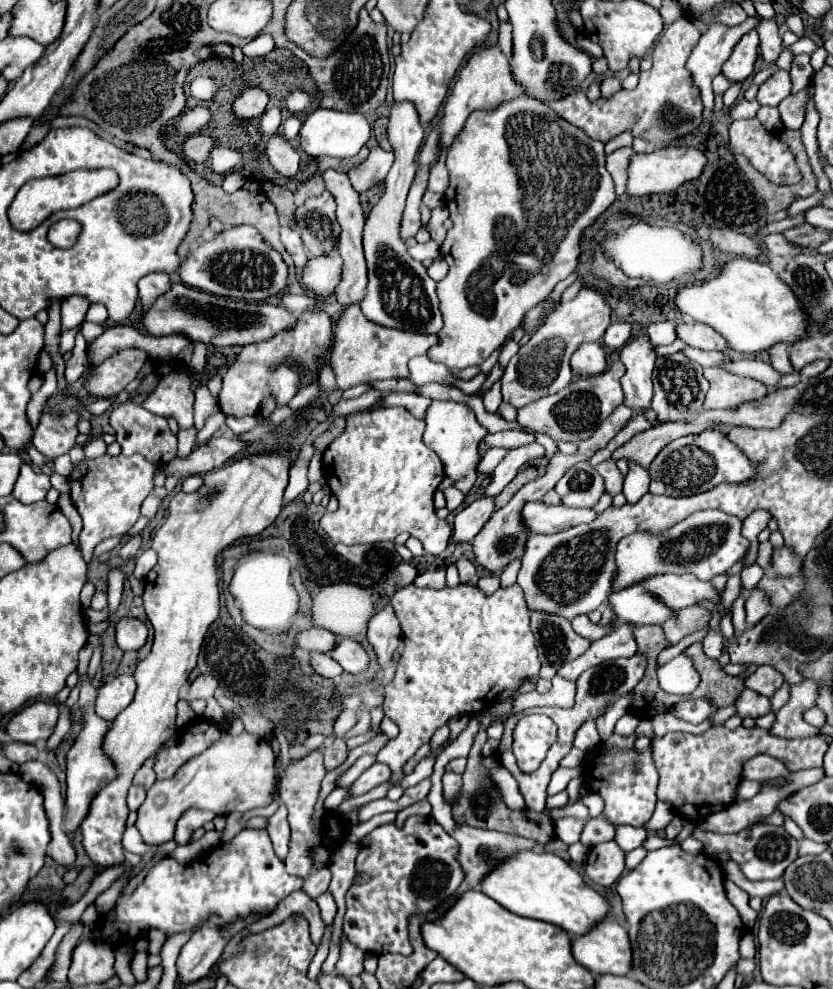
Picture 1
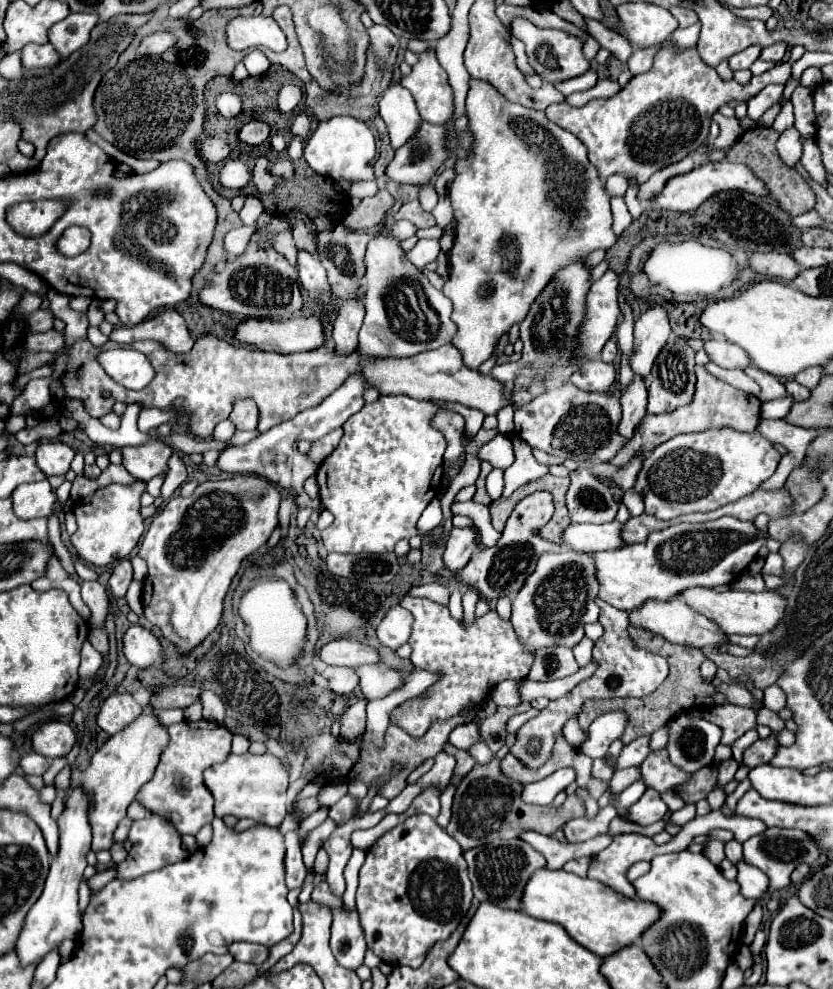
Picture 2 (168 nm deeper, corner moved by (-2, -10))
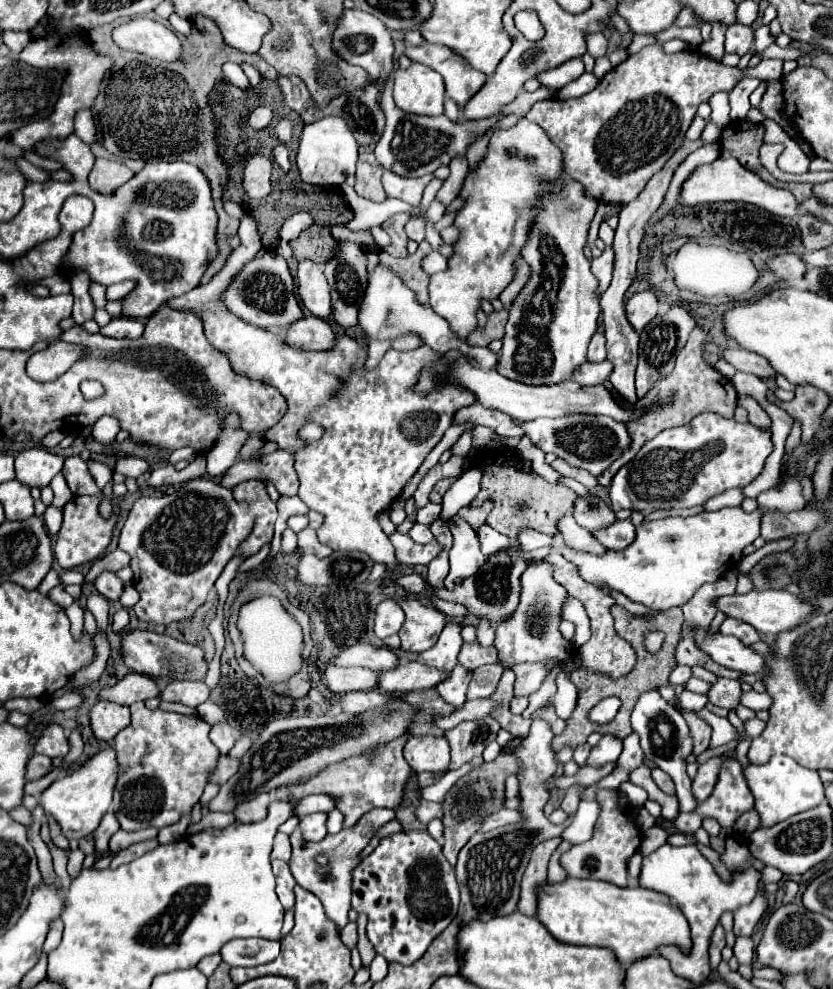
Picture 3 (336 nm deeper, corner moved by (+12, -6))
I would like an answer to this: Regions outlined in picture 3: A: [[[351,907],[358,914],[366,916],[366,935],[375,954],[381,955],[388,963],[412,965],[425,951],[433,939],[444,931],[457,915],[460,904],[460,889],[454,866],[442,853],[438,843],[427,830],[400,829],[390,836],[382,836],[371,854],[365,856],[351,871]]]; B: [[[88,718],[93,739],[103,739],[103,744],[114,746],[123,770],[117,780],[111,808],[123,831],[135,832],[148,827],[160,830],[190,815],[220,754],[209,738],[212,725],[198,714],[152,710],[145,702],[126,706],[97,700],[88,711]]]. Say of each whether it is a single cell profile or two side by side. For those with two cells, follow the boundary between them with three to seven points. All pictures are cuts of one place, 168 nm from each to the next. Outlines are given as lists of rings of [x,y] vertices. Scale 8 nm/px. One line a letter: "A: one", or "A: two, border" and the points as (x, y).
A: one
B: two, border (130, 706), (129, 721), (115, 735), (111, 741), (112, 743)

